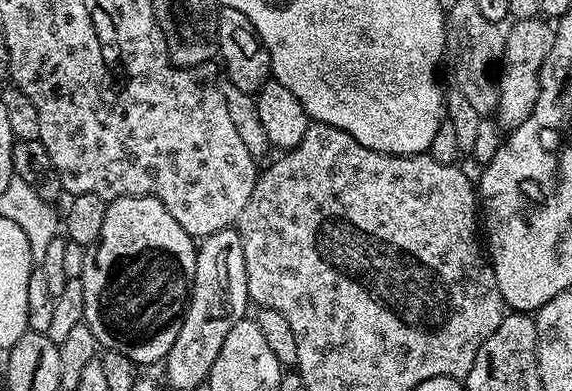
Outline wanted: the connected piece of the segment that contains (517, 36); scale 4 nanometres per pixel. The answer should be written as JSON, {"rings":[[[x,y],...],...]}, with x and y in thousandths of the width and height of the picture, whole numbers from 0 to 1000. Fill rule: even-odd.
{"rings":[[[948,41],[911,49],[900,54],[895,66],[895,74],[888,72],[883,84],[879,153],[869,187],[872,261],[862,292],[872,330],[879,335],[911,325],[911,315],[918,315],[918,304],[932,294],[932,274],[942,240],[942,184],[967,120],[970,97],[965,56]]]}

